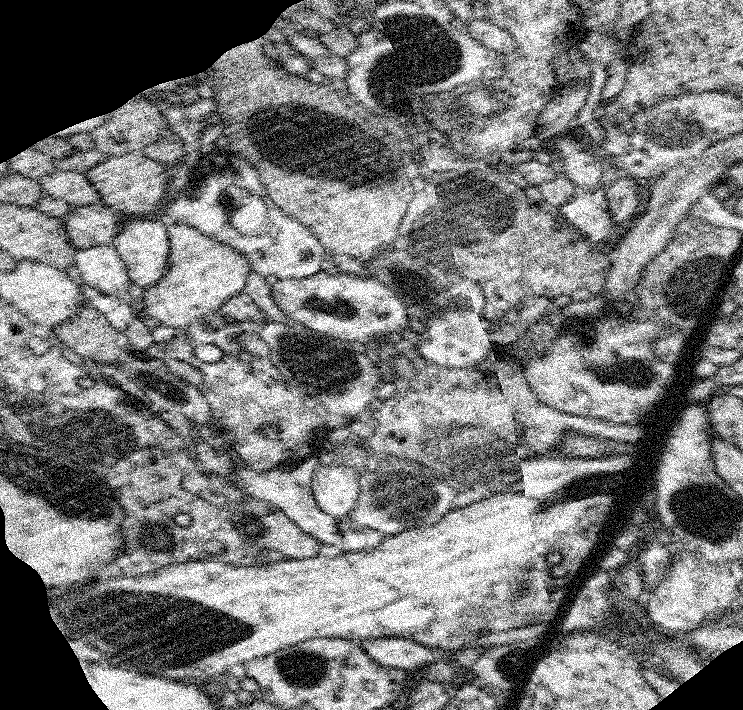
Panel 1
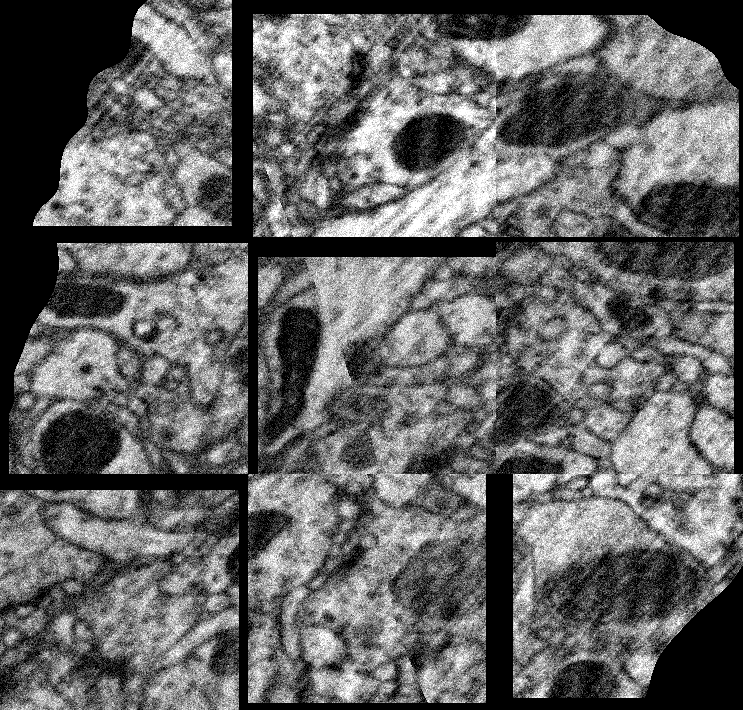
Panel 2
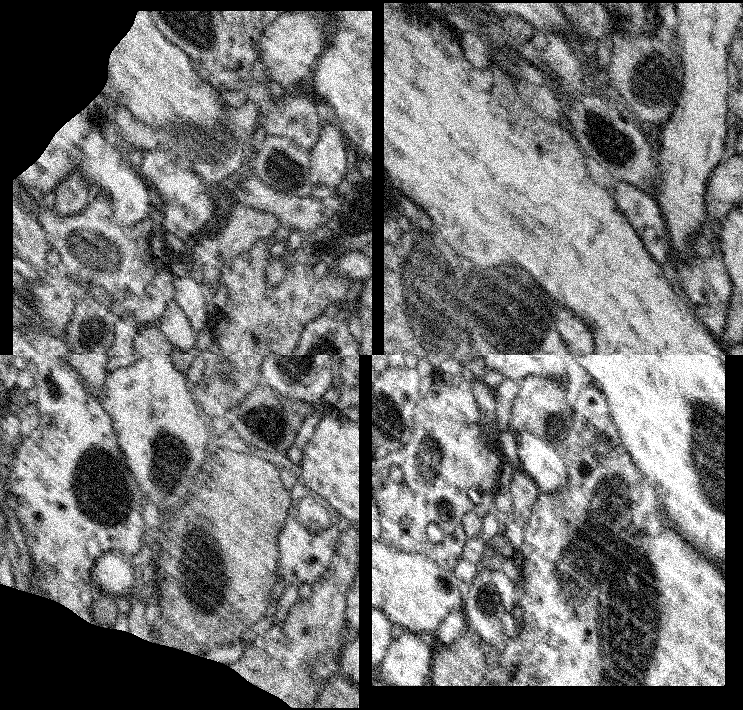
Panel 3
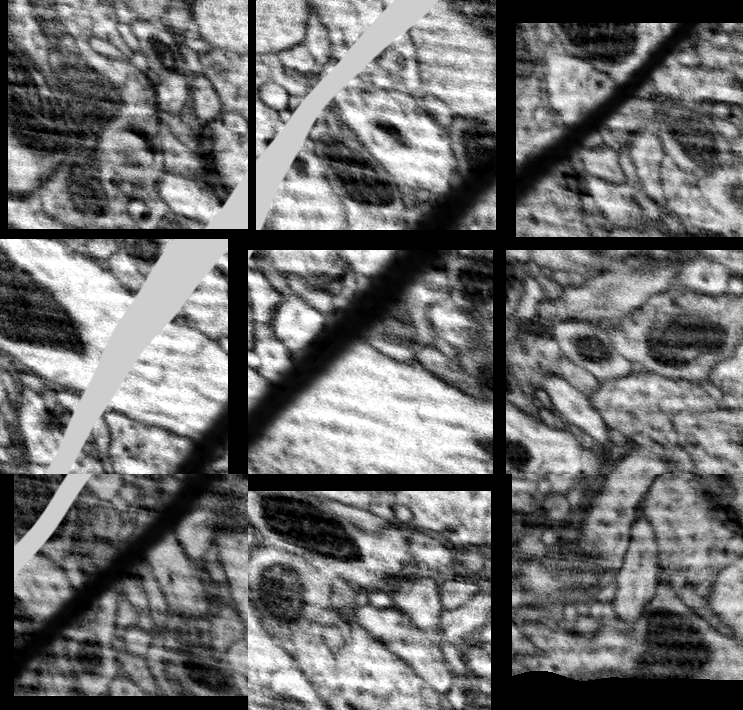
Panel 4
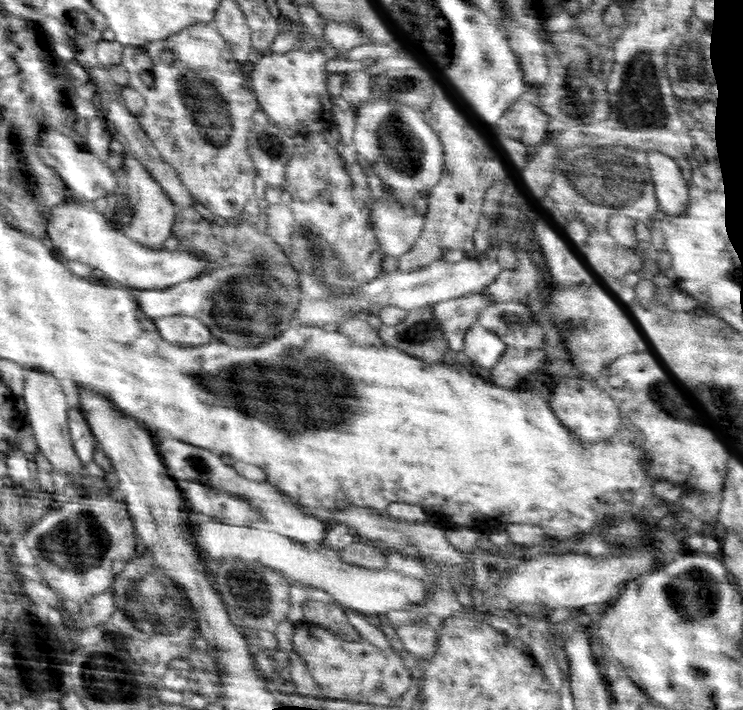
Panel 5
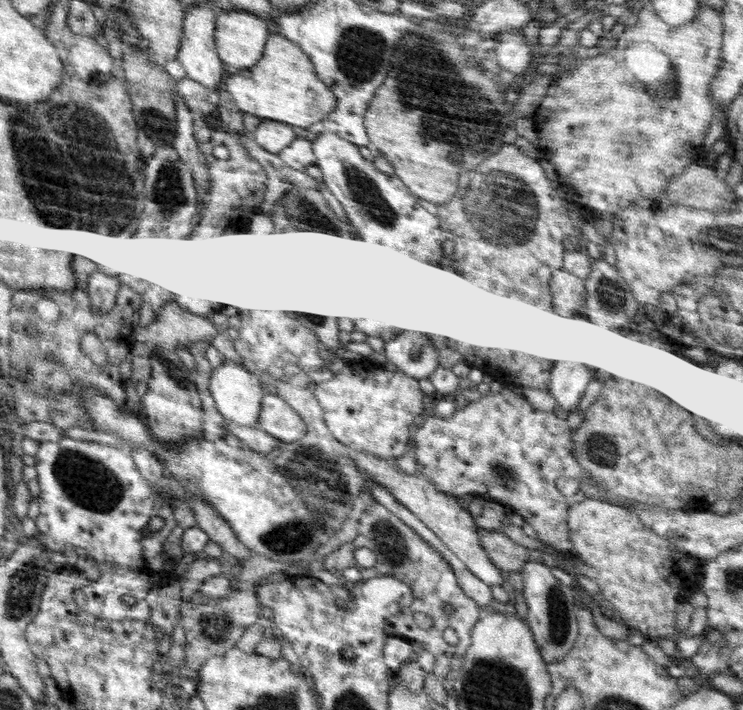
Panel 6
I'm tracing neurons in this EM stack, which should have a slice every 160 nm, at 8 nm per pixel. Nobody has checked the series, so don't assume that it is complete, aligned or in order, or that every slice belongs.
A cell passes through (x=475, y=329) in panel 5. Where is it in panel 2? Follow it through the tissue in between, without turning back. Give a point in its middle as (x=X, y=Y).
(x=120, y=542)

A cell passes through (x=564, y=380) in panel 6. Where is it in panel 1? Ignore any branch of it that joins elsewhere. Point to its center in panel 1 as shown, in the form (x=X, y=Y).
(x=587, y=210)

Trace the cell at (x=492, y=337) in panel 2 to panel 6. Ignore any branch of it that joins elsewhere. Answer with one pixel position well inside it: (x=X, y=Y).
(x=239, y=396)

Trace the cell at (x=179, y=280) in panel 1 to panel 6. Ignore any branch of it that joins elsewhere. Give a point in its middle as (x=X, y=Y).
(x=284, y=90)

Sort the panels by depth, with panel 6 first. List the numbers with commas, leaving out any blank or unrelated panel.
6, 2, 1, 4, 3, 5

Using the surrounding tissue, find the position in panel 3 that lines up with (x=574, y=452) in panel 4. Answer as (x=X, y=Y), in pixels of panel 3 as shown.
(x=349, y=92)

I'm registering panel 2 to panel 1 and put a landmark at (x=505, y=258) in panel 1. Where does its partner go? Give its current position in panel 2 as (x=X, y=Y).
(x=386, y=548)

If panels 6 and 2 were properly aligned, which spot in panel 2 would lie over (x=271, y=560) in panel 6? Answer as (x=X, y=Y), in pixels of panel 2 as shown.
(x=286, y=308)

